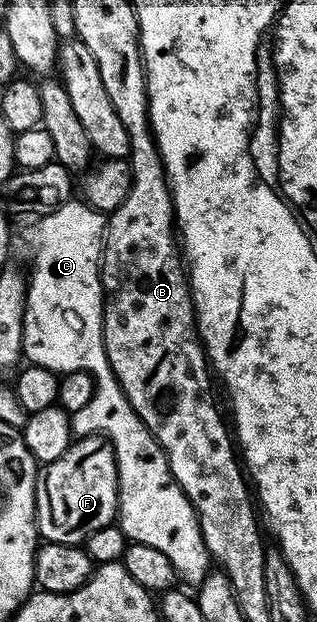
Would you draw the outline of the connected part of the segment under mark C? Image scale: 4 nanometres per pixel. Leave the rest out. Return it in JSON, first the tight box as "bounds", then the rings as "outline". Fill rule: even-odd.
{"bounds":[23,200,209,584],"outline":[[[72,200],[61,204],[61,208],[57,208],[52,214],[44,214],[38,219],[39,222],[31,230],[31,250],[35,253],[35,267],[29,270],[29,281],[27,283],[27,307],[25,308],[25,320],[23,321],[23,353],[26,361],[32,366],[40,366],[41,368],[49,368],[57,375],[68,374],[69,372],[81,372],[82,370],[90,374],[95,380],[95,391],[89,400],[89,404],[85,404],[79,411],[70,415],[71,432],[75,436],[84,435],[102,435],[111,442],[112,448],[115,450],[116,470],[119,473],[119,508],[117,525],[123,530],[123,534],[131,542],[140,542],[141,544],[149,544],[149,548],[157,548],[157,552],[165,552],[165,556],[169,556],[169,564],[173,564],[176,575],[180,579],[183,578],[192,584],[198,584],[205,580],[205,576],[209,572],[209,555],[205,548],[205,540],[201,536],[201,528],[199,521],[195,515],[195,509],[190,500],[185,496],[185,492],[177,484],[177,480],[173,476],[173,472],[167,463],[167,454],[159,447],[159,442],[149,432],[149,428],[137,416],[137,412],[133,412],[133,408],[129,404],[129,400],[125,396],[125,392],[119,386],[115,374],[111,370],[111,365],[107,359],[105,352],[105,344],[103,343],[103,279],[99,276],[99,264],[103,252],[103,232],[105,229],[105,218],[100,211],[88,206],[82,200]]]}

